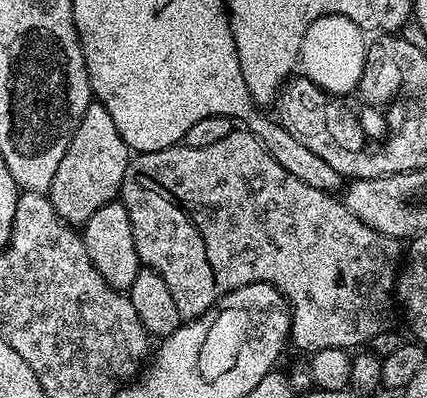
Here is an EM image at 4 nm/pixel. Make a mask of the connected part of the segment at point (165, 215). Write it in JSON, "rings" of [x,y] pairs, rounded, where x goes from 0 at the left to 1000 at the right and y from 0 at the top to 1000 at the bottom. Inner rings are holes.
{"rings":[[[546,327],[518,357],[501,367],[461,367],[445,372],[433,357],[405,364],[403,372],[365,382],[330,382],[309,389],[297,407],[283,508],[302,538],[302,558],[311,568],[311,608],[321,618],[328,666],[354,673],[377,698],[386,698],[386,719],[396,719],[396,739],[405,739],[405,761],[415,769],[422,796],[431,807],[457,804],[464,794],[482,796],[511,766],[525,744],[546,729],[571,724],[585,714],[630,709],[653,741],[663,746],[681,789],[679,862],[703,874],[700,884],[726,889],[742,879],[773,874],[838,877],[857,854],[895,847],[909,832],[916,781],[930,774],[930,706],[939,681],[939,656],[946,651],[946,626],[934,626],[937,606],[923,593],[904,593],[845,558],[808,520],[801,500],[778,485],[733,477],[733,467],[714,467],[698,447],[686,447],[667,417],[651,412],[630,387],[618,362],[576,327]]]}

